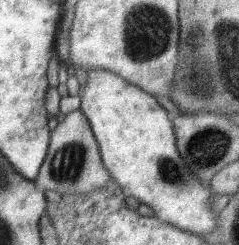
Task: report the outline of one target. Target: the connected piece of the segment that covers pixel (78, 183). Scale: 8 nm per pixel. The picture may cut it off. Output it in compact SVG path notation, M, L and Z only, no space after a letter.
M80 109L68 112L51 133L51 145L42 163L41 173L34 179L35 186L43 191L56 191L61 194L85 195L95 189L105 187L112 177L104 166L91 124Z

